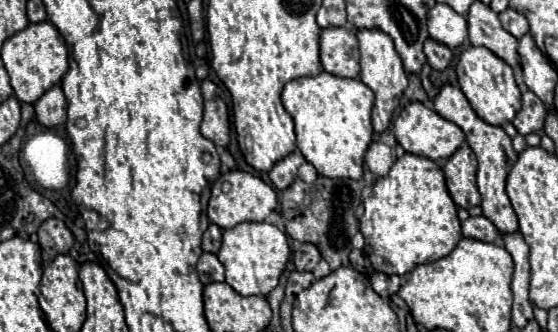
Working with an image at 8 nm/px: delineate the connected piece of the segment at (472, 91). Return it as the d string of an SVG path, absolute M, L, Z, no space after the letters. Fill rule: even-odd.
M487 47L465 49L459 57L459 63L457 63L457 77L459 77L461 91L465 93L471 107L475 109L475 113L483 121L503 127L509 121L513 121L513 117L519 113L521 93L519 93L519 87L515 83L513 69L503 59L499 59L493 51L489 51Z

